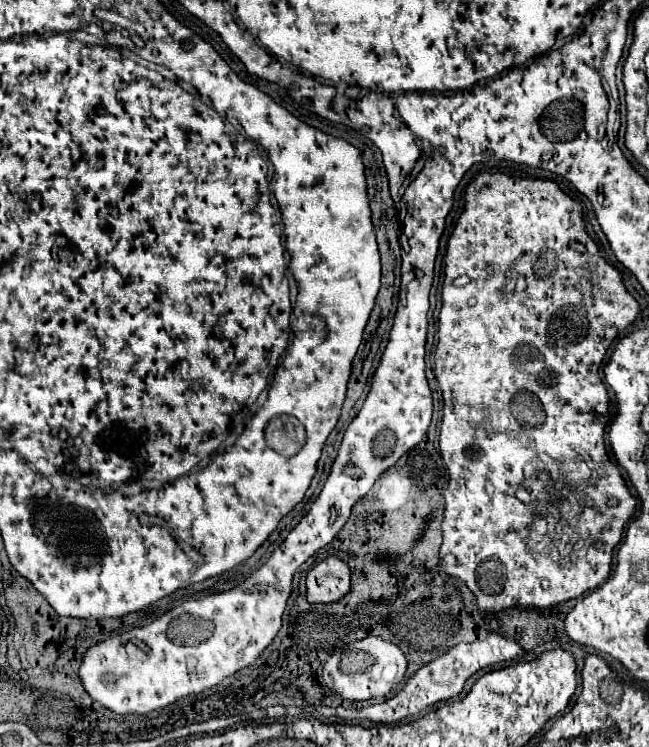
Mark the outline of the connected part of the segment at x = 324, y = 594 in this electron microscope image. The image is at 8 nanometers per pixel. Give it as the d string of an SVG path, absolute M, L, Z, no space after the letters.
M325 557L307 573L307 599L311 603L331 603L347 595L349 567L339 557Z

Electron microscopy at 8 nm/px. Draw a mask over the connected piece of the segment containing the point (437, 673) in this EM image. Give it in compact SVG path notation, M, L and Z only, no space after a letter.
M489 633L487 639L475 641L475 643L459 643L455 647L451 647L443 657L439 657L439 659L427 663L425 667L421 667L397 695L393 695L391 699L383 701L383 703L375 703L375 705L369 705L369 707L361 709L359 717L361 719L371 719L373 723L391 725L391 723L397 723L405 717L419 715L427 707L431 707L439 701L447 701L451 697L457 697L463 691L465 681L473 673L477 673L479 669L491 667L495 663L505 663L505 661L511 661L511 659L517 659L517 657L523 657L523 655L525 655L525 649L517 641L513 641L509 637L503 637L501 633Z

